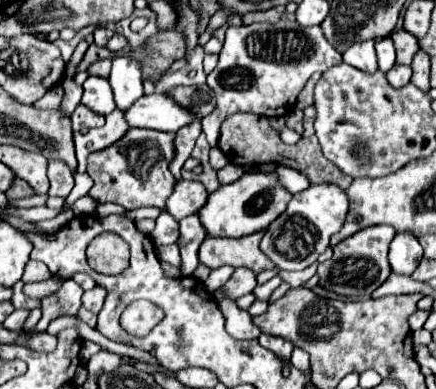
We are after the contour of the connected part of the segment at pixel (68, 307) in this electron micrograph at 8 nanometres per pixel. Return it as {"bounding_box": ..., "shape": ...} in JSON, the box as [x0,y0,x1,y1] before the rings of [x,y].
{"bounding_box":[33,280,82,329],"shape":[[[65,280],[63,286],[55,292],[55,296],[41,300],[42,317],[33,329],[48,327],[50,321],[63,315],[80,319],[78,311],[82,306],[81,296],[81,286],[73,280]]]}

